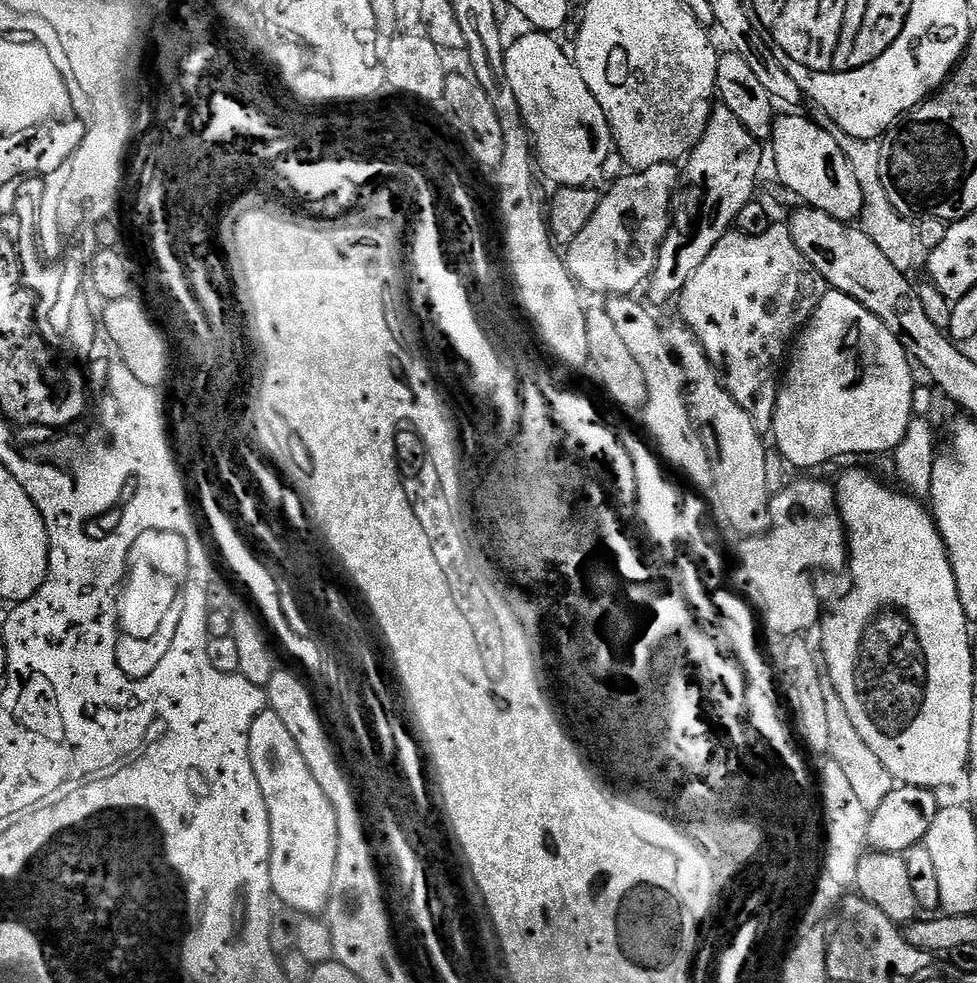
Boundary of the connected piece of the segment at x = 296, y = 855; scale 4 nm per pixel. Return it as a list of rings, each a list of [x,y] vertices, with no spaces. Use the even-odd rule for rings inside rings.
[[[266,710],[254,718],[254,726],[250,726],[250,762],[254,766],[254,774],[260,783],[262,798],[266,798],[266,810],[270,814],[270,878],[275,899],[279,903],[281,900],[286,907],[293,908],[288,909],[293,913],[300,912],[296,914],[323,913],[332,893],[334,866],[338,858],[338,822],[334,806],[330,806],[330,798],[322,794],[322,786],[314,782],[310,766],[306,766],[306,758],[302,758],[302,750],[298,750],[298,742],[294,742],[290,730],[286,730],[286,722],[282,722],[276,712]]]

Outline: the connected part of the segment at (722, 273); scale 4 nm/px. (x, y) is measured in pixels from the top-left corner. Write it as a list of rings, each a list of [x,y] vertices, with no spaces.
[[[778,222],[766,234],[747,236],[732,230],[706,254],[706,262],[690,274],[686,286],[680,291],[680,316],[683,323],[702,342],[709,360],[722,373],[728,393],[750,414],[761,434],[772,431],[772,415],[776,412],[776,400],[782,387],[782,369],[786,357],[804,325],[815,314],[822,298],[830,291],[830,285],[822,273],[798,250],[791,227]]]

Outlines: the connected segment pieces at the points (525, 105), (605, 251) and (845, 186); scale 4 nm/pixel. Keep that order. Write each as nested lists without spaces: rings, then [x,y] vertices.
[[[528,30],[525,36],[507,45],[506,78],[510,78],[510,86],[514,89],[514,98],[518,98],[520,117],[524,119],[534,145],[534,156],[538,161],[538,168],[545,177],[553,180],[553,185],[561,188],[586,188],[595,185],[604,174],[604,167],[614,150],[612,127],[602,110],[598,106],[598,98],[590,94],[590,86],[576,69],[575,59],[564,53],[562,45],[556,41],[555,35],[539,30]]]
[[[663,164],[626,174],[609,187],[612,189],[608,193],[603,193],[594,218],[586,224],[582,234],[578,234],[578,238],[574,238],[574,242],[566,248],[568,270],[572,273],[572,279],[585,293],[604,292],[603,294],[627,296],[635,293],[635,288],[651,277],[664,248],[664,239],[672,228],[672,199],[676,196],[676,187],[679,184],[682,184],[681,169],[676,164]]]
[[[782,116],[775,117],[770,146],[776,155],[776,166],[780,174],[780,180],[796,196],[801,196],[803,203],[810,208],[817,208],[826,214],[830,214],[836,220],[845,222],[856,222],[863,217],[866,211],[864,191],[858,182],[858,174],[854,170],[850,157],[845,154],[839,139],[831,136],[828,128],[816,124],[815,119],[804,116]]]

